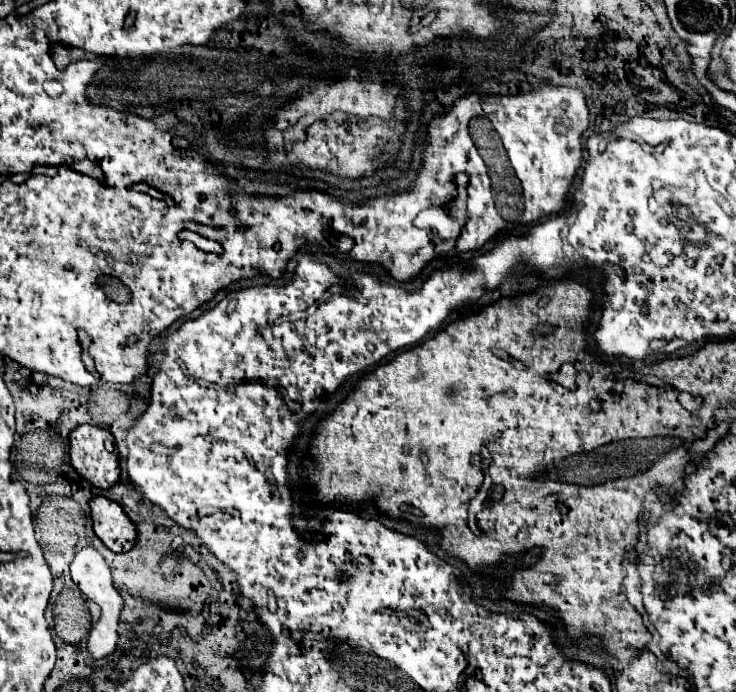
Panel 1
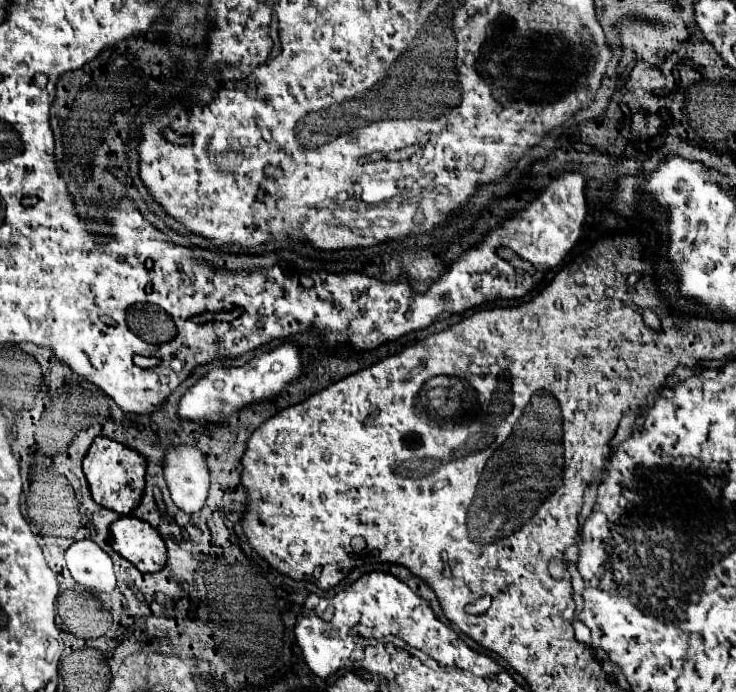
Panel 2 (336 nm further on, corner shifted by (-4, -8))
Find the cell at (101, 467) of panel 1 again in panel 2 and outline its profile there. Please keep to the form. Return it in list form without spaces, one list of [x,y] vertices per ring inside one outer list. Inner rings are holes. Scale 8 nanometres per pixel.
[[[95,438],[95,442],[91,444],[83,460],[83,472],[89,482],[93,500],[103,508],[109,508],[123,516],[131,514],[141,502],[143,488],[145,488],[145,468],[147,468],[147,462],[137,450],[131,450],[121,442],[115,442],[109,438]]]

